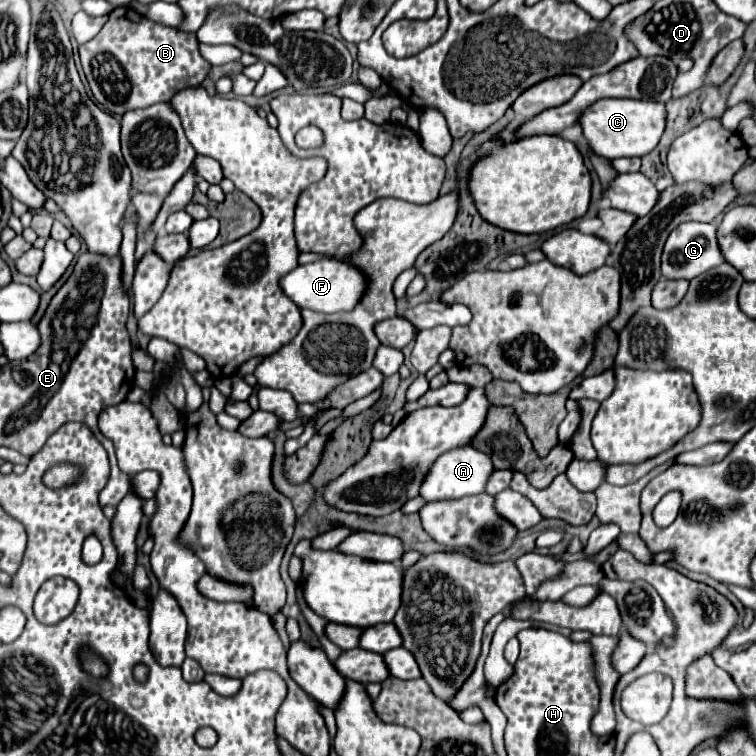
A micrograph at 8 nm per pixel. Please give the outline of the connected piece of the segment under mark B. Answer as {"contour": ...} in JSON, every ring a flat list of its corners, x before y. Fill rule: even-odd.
{"contour":[[120,6,110,12,104,28,90,42,82,44,78,50,80,50,82,68,84,68,84,74,88,78,94,98,112,114,122,116,128,110,148,108,156,102,168,102,176,92,180,92,184,88,200,86,212,66,200,56,196,44,198,44,198,40,196,40,195,33,180,32,176,28,156,24,156,22,140,16,138,12,134,12,134,8]]}

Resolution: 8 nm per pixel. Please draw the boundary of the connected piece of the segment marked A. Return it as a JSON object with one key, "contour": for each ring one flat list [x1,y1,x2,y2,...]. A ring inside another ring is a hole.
{"contour":[[464,446,464,448,454,448,446,454,442,454,432,470,428,472,422,488,420,488,420,496,426,502,436,502,436,500,456,500,462,496,474,496,474,494,482,494,488,482,488,476,492,476,494,466,492,460,488,460,488,456,472,446]]}

